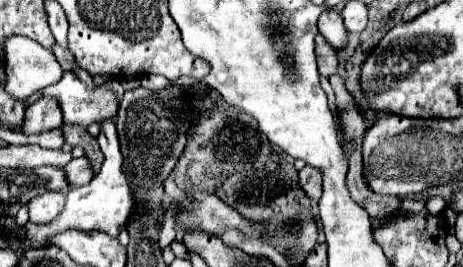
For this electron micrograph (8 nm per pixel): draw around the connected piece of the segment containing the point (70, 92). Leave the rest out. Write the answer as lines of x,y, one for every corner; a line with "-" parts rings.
65,74
63,82
37,92
29,102
35,102
41,96
55,96
55,100
59,100
59,106
63,108
65,122
81,126
113,120
119,108
119,96
113,90
103,86
87,90
87,86
73,74

